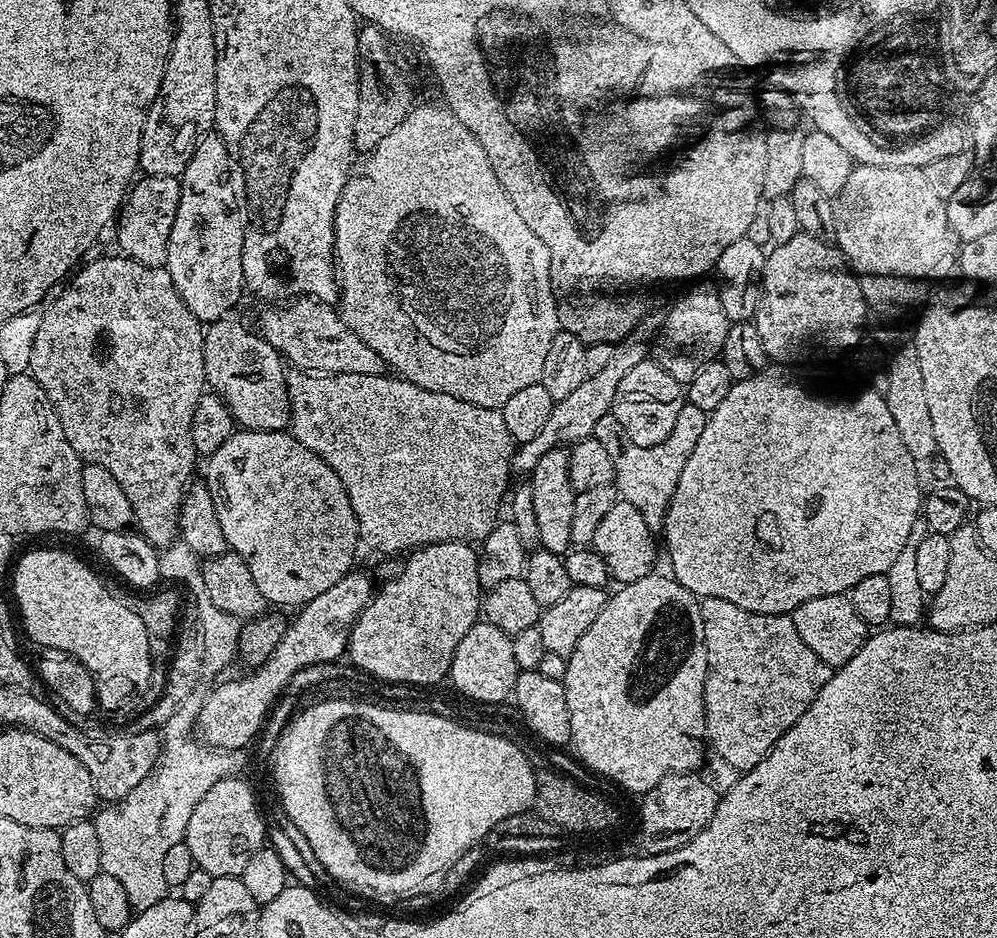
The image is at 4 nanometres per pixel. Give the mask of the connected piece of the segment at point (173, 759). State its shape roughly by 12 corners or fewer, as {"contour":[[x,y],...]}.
{"contour":[[201,701],[162,729],[155,772],[94,823],[102,866],[133,909],[169,895],[170,846],[243,748],[194,731]]}

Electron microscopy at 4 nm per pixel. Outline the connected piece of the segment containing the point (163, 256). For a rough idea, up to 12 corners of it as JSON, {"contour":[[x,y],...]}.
{"contour":[[141,175],[115,221],[142,266],[168,262],[180,177]]}

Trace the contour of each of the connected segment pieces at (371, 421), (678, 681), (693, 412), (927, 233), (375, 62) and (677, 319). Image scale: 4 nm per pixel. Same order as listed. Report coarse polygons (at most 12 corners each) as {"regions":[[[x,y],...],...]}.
{"regions":[[[296,370],[290,431],[376,552],[483,540],[499,409]],[[616,588],[568,657],[571,747],[649,792],[705,763],[700,600]],[[685,402],[658,446],[628,443],[611,414],[594,426],[619,499],[663,529],[709,413]],[[856,164],[834,243],[869,305],[923,301],[962,241],[923,168]],[[358,31],[356,152],[367,154],[412,113],[412,84],[389,33]],[[700,282],[660,327],[658,363],[676,380],[724,351],[730,321]]]}

